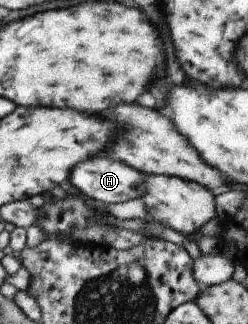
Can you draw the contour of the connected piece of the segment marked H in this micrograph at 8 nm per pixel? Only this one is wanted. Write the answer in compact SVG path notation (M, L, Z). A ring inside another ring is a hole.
M93 157L93 159L85 159L79 161L71 173L69 173L68 181L71 186L78 189L80 193L87 195L90 199L108 203L121 203L128 199L135 199L141 197L145 191L145 183L143 183L143 175L141 171L125 165L122 161L115 161L109 157Z

